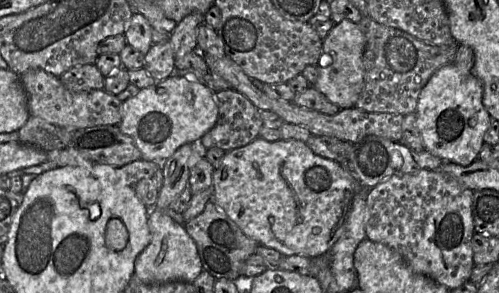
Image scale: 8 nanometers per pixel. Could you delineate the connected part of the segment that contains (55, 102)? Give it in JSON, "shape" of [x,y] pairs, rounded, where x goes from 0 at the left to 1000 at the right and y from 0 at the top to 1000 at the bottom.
{"shape":[[[60,235],[38,256],[52,317],[60,392],[134,440],[160,440],[190,427],[232,427],[242,410],[244,348],[208,304],[146,314],[136,307],[118,263],[84,235]]]}

